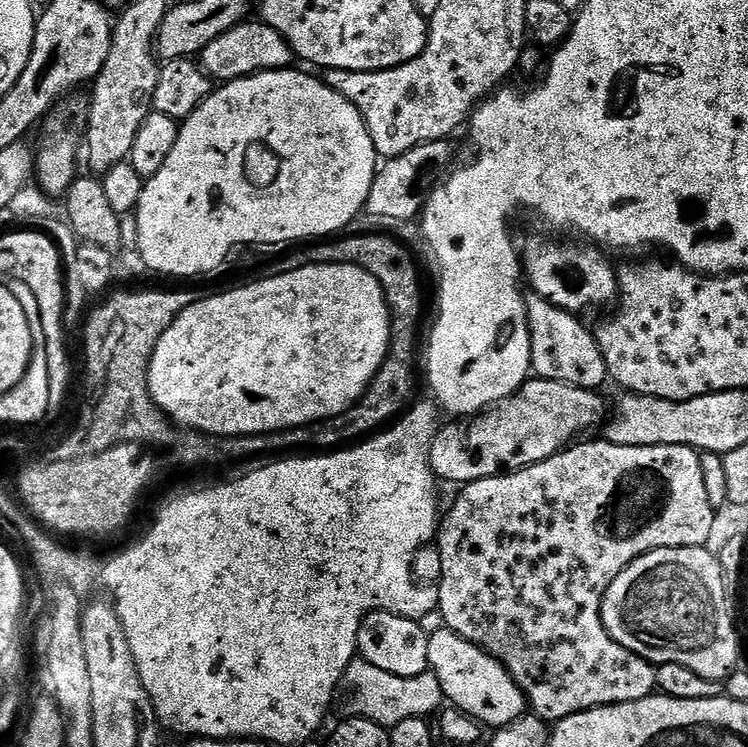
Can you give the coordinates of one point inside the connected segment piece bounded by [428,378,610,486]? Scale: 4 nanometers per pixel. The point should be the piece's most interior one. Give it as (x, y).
(543, 417)

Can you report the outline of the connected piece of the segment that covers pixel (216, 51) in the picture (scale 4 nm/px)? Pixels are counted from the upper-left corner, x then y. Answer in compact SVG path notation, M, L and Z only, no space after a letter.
M249 18L244 23L218 34L210 46L198 53L198 63L213 81L227 82L253 76L256 72L273 72L279 68L291 68L294 64L294 53L288 40L278 34L268 24L256 18Z

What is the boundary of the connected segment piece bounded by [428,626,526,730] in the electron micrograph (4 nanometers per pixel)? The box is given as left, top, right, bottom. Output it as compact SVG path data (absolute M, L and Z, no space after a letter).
M440 626L428 637L428 663L435 672L447 703L470 714L482 726L489 724L495 730L514 722L514 718L525 715L524 691L514 682L514 678L504 669L500 661L485 652L479 644L472 644L447 626Z

